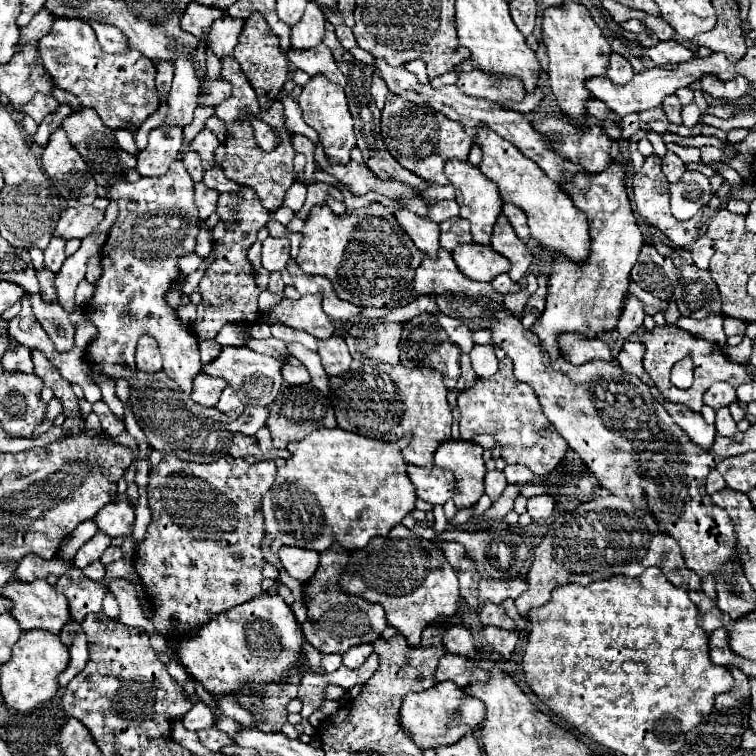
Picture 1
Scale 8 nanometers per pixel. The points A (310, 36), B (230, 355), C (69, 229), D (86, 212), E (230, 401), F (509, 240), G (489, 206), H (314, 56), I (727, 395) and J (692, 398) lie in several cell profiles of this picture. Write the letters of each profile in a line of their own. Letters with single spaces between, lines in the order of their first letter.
A
B
C D
E
F
G
H
I
J

